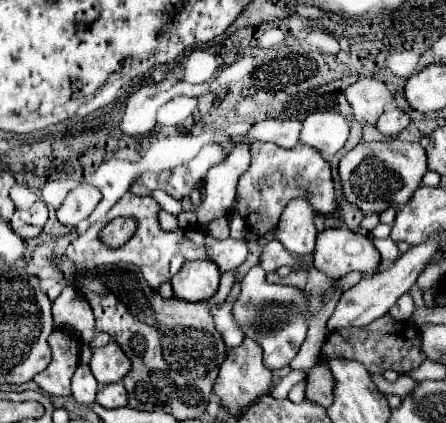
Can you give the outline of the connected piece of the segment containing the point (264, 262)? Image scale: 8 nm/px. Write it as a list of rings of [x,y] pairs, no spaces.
[[[279,241],[267,243],[267,247],[265,247],[263,253],[261,253],[261,267],[269,273],[269,271],[275,271],[275,269],[281,267],[281,265],[287,265],[287,267],[291,267],[293,271],[297,271],[299,261],[297,261],[297,257],[289,255],[289,253],[285,251],[285,247],[281,247]]]

